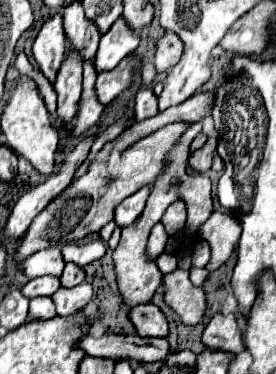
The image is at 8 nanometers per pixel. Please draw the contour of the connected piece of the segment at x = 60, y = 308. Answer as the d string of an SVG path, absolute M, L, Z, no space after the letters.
M81 283L71 289L57 289L55 295L51 295L55 303L55 311L59 317L69 317L77 311L81 311L93 295L93 287L89 283Z

